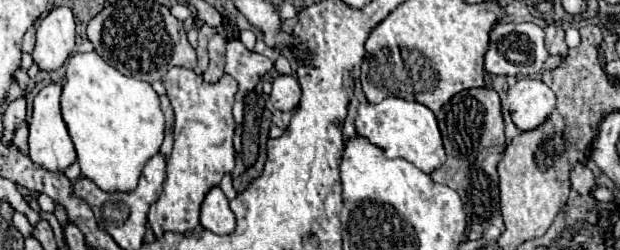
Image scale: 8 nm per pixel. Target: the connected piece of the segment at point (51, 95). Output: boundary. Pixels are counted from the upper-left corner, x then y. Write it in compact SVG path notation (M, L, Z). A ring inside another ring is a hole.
M51 82L33 100L33 116L29 122L29 156L35 164L49 168L49 170L65 170L69 164L75 162L75 148L71 142L71 136L67 132L67 126L61 118L59 108L59 96L61 96L61 82Z

